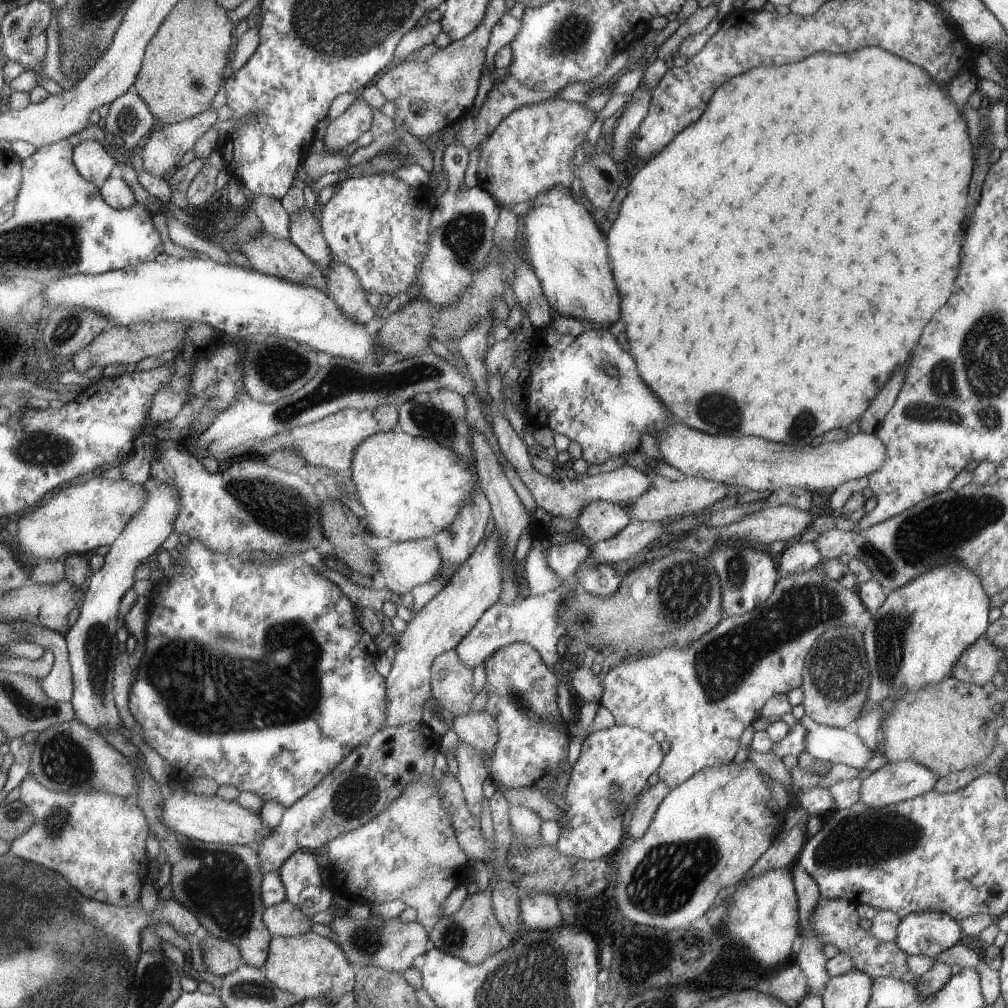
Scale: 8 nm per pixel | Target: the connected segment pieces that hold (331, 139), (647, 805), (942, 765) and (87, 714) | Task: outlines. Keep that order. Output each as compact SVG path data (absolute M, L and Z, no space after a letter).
M360 94L360 97L348 107L344 114L330 121L323 139L324 148L338 153L344 146L356 142L364 132L371 130L372 111L372 106Z
M658 781L657 784L647 788L639 796L637 803L633 805L633 816L630 820L630 826L628 826L628 834L631 840L637 840L646 834L654 813L670 791L671 788L665 782Z
M950 675L942 683L928 685L920 692L900 695L900 700L891 713L882 719L882 748L886 760L893 763L911 760L924 765L937 778L947 777L951 773L978 767L995 750L998 729L1001 725L1000 715L992 711L992 702L983 686L959 681Z
M149 479L143 484L147 491L149 492L149 498L145 503L145 506L136 514L135 518L131 520L129 523L128 528L125 529L123 533L119 536L118 539L115 540L114 543L110 545L110 550L105 556L105 563L102 565L102 568L90 576L90 580L88 586L85 590L85 597L83 598L83 602L79 608L79 617L76 623L69 628L69 631L65 634L65 639L67 640L68 650L69 650L69 662L72 669L72 678L73 678L73 695L72 698L69 700L70 704L72 704L74 712L75 712L75 719L82 723L84 726L87 726L90 730L93 730L95 733L112 733L118 734L120 730L122 730L123 720L121 718L121 714L119 712L118 704L114 704L114 692L112 692L112 670L114 670L114 658L116 658L116 654L118 652L122 652L123 650L118 650L118 640L116 640L116 630L118 630L118 606L121 606L120 600L122 600L122 596L126 595L130 588L132 588L132 584L134 584L134 572L136 572L136 568L138 568L138 564L140 562L146 562L160 546L162 546L162 542L172 534L172 530L175 530L174 522L176 520L176 516L179 515L179 495L176 492L172 492L172 490L166 486L168 485L158 485L152 479Z

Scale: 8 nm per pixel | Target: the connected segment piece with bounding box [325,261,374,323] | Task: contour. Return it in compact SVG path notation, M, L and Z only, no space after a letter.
M335 261L325 274L326 293L346 316L359 323L367 323L374 318L374 307L366 302L366 291L348 265Z

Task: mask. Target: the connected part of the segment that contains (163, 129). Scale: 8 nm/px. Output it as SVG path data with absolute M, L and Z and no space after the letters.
M210 107L206 112L174 123L171 125L161 124L158 128L152 132L152 136L149 136L148 143L138 153L143 160L143 171L150 172L158 178L164 178L167 182L174 174L175 170L182 160L182 156L192 149L196 144L196 141L210 128L219 121L218 110Z

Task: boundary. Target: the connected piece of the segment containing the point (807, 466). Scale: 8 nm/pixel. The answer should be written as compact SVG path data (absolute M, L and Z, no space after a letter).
M671 424L656 436L664 462L687 477L698 477L728 486L744 486L758 492L774 492L781 486L790 488L836 488L841 484L867 477L880 470L888 449L875 434L858 433L843 441L822 441L816 447L791 447L751 436L709 435L683 424Z

